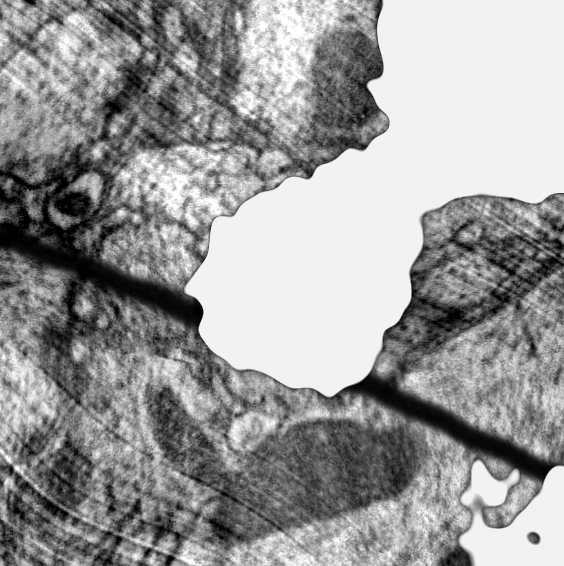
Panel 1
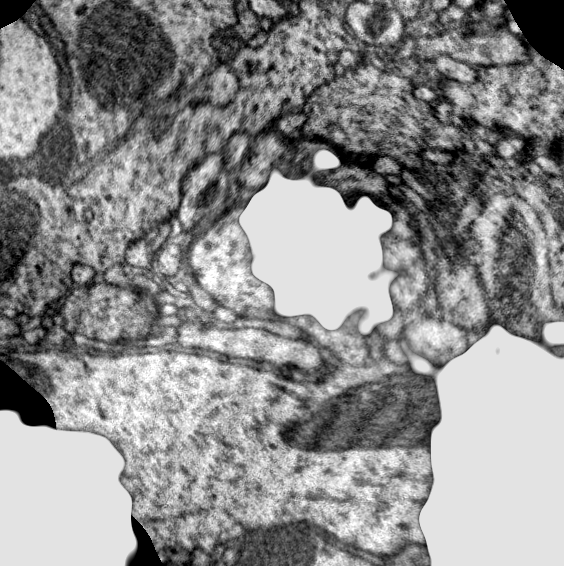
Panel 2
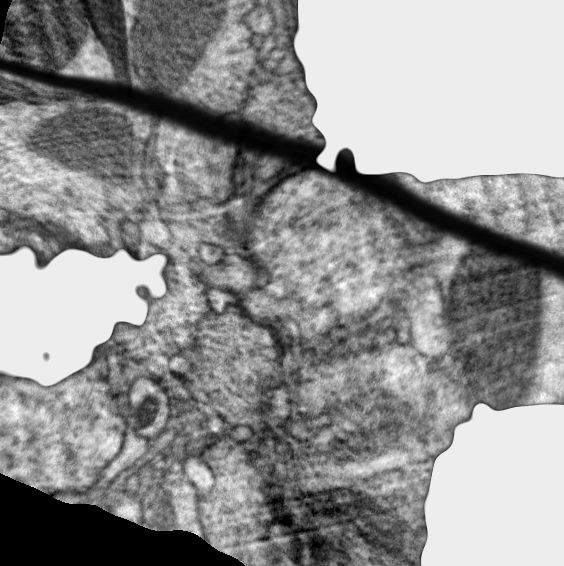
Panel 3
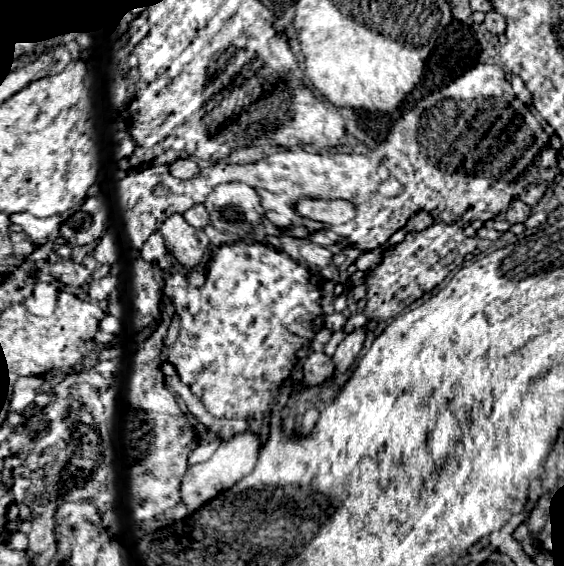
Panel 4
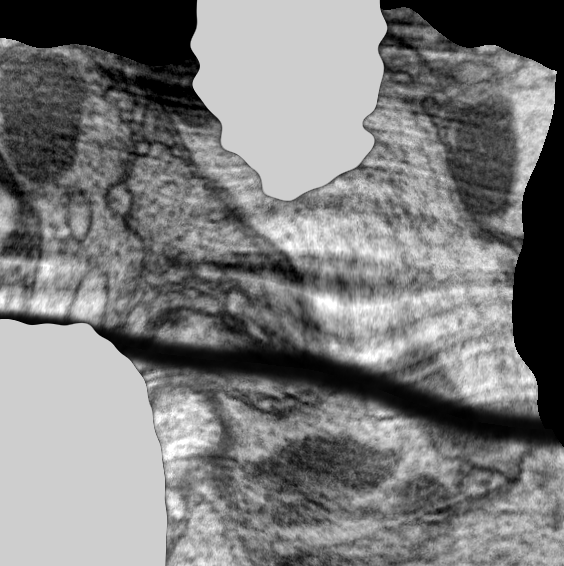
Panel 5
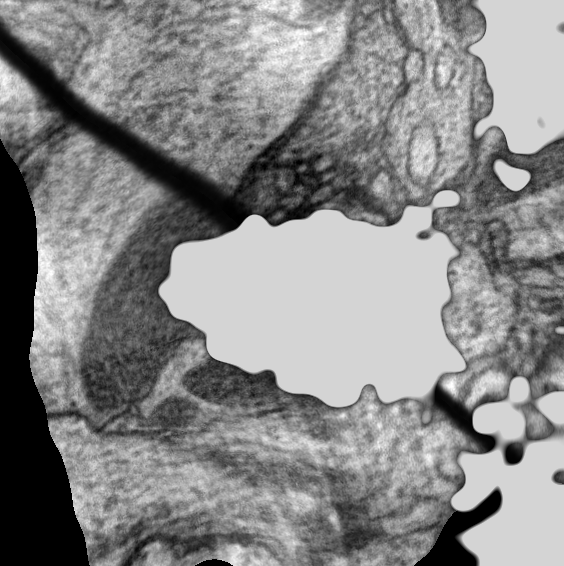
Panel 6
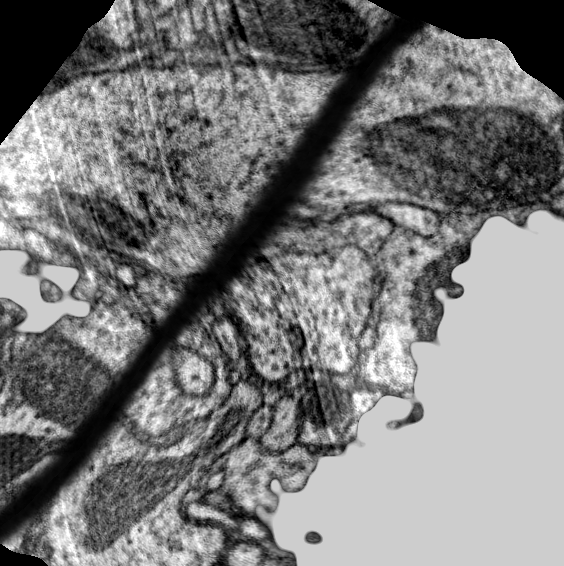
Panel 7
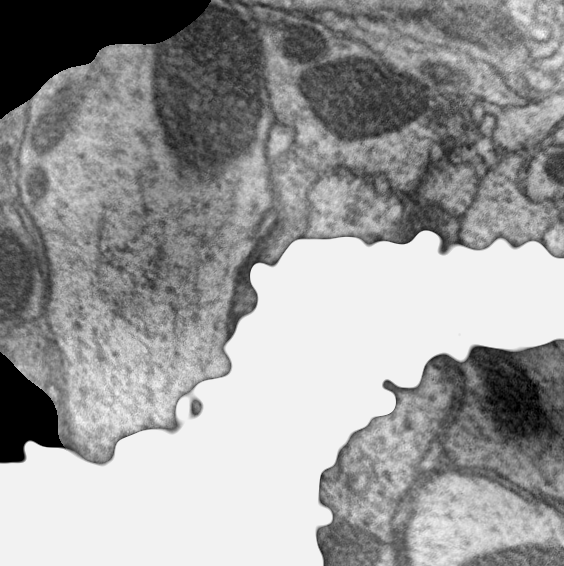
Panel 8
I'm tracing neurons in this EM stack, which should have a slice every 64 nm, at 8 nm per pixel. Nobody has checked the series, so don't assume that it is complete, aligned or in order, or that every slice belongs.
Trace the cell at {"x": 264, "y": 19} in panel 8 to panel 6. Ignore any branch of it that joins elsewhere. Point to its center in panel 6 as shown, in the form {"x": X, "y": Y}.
{"x": 132, "y": 424}

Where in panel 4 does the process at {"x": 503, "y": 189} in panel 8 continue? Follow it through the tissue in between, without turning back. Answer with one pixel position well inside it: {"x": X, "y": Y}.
{"x": 463, "y": 160}

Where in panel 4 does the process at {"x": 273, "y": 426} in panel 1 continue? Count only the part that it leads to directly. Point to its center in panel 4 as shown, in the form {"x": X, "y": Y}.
{"x": 233, "y": 460}

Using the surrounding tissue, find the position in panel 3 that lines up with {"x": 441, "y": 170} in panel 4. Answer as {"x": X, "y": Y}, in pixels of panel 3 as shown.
{"x": 184, "y": 82}

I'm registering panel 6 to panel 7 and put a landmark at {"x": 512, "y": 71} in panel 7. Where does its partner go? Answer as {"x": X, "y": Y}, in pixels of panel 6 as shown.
{"x": 43, "y": 353}

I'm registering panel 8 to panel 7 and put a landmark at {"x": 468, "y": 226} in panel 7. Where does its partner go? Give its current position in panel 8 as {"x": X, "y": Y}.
{"x": 282, "y": 96}

